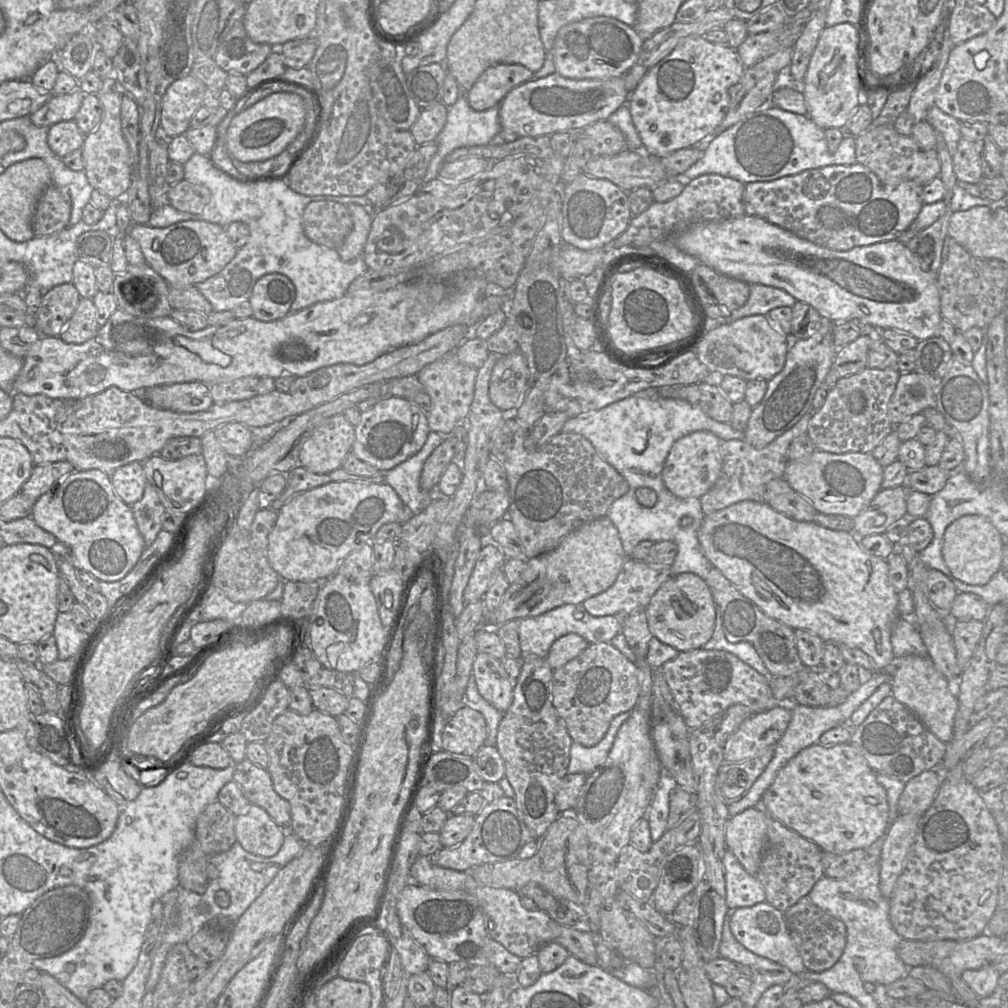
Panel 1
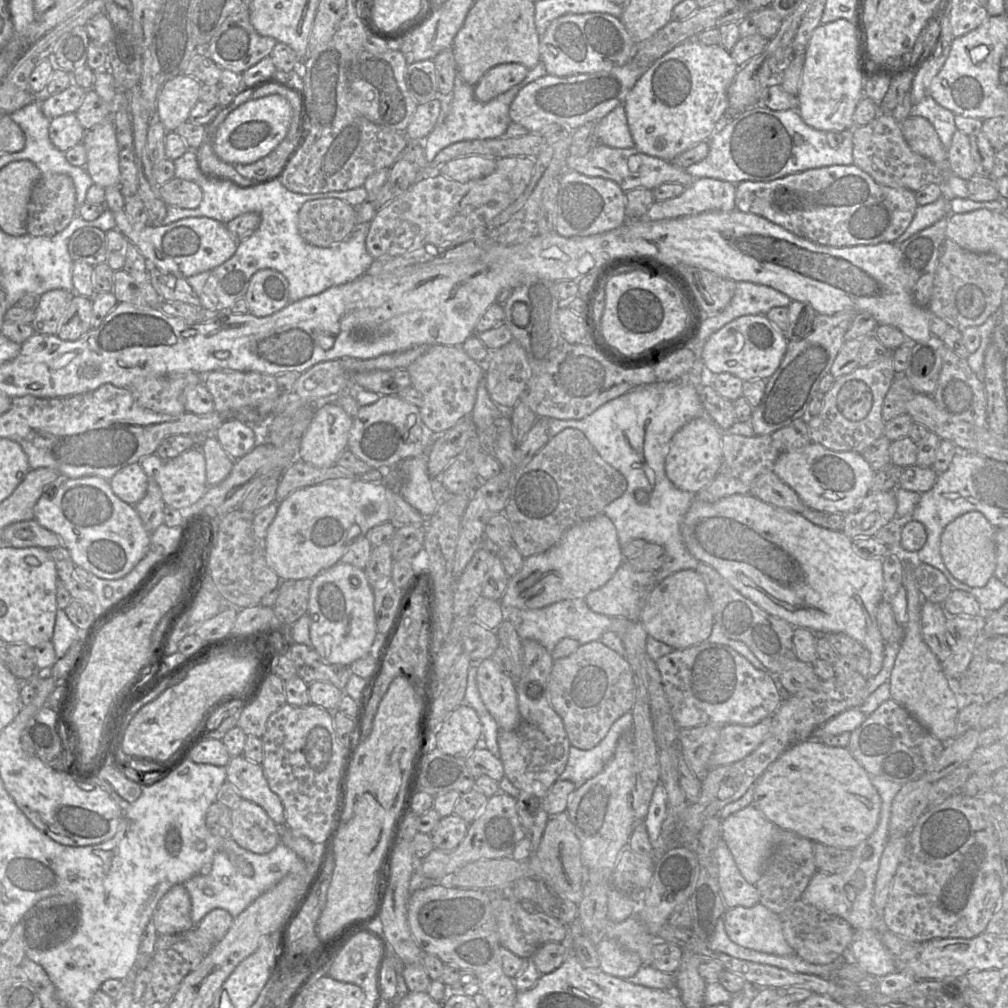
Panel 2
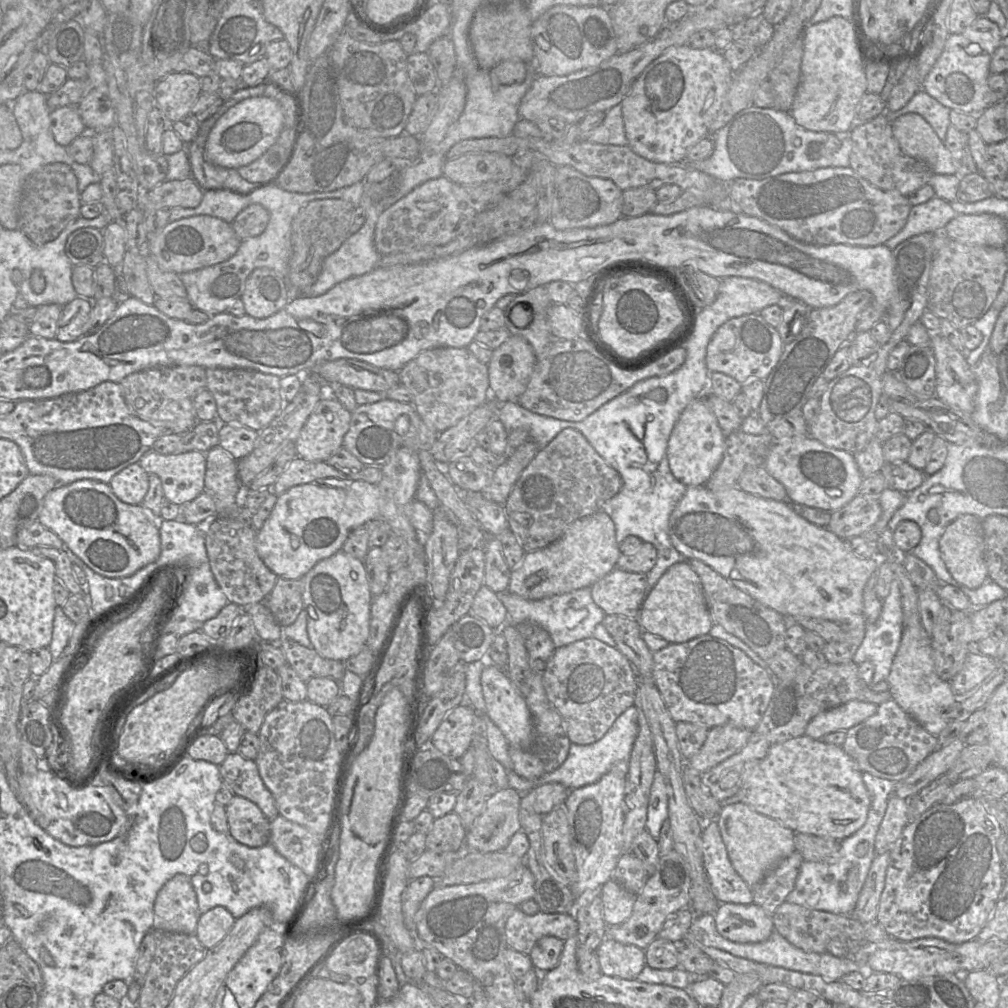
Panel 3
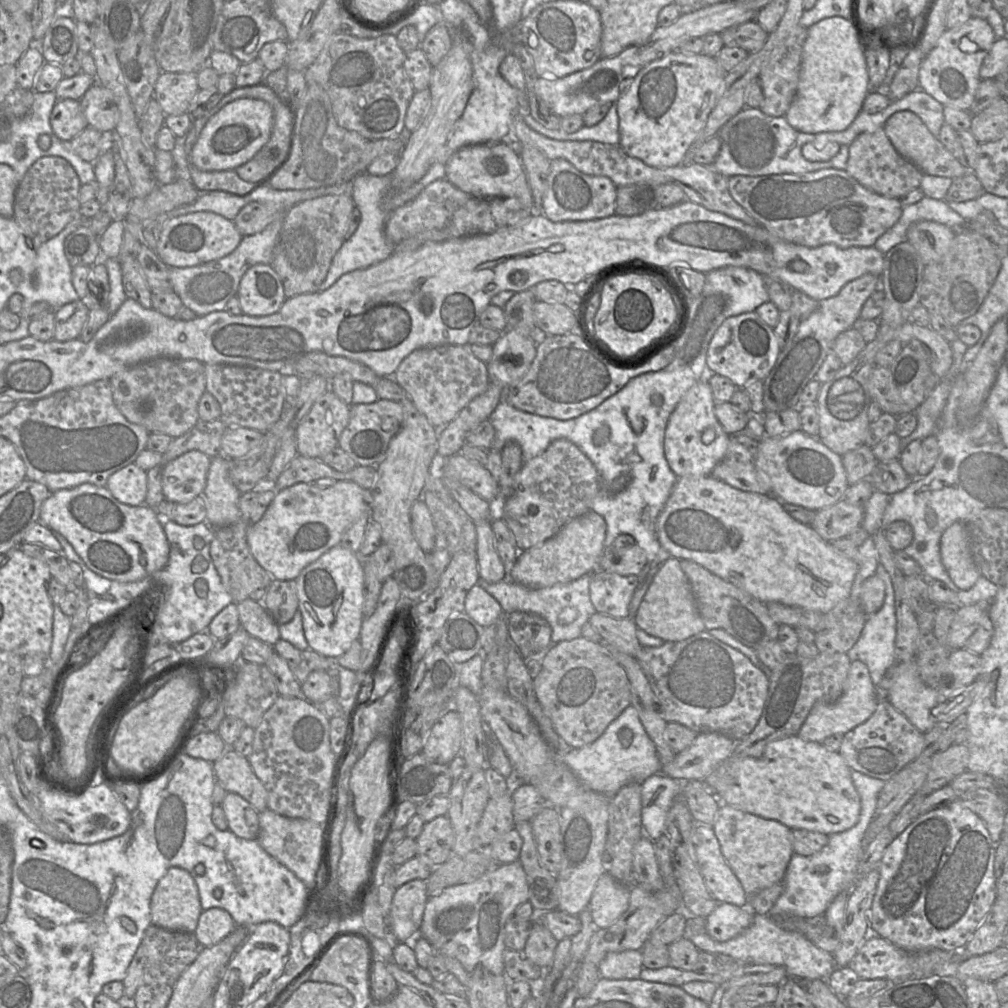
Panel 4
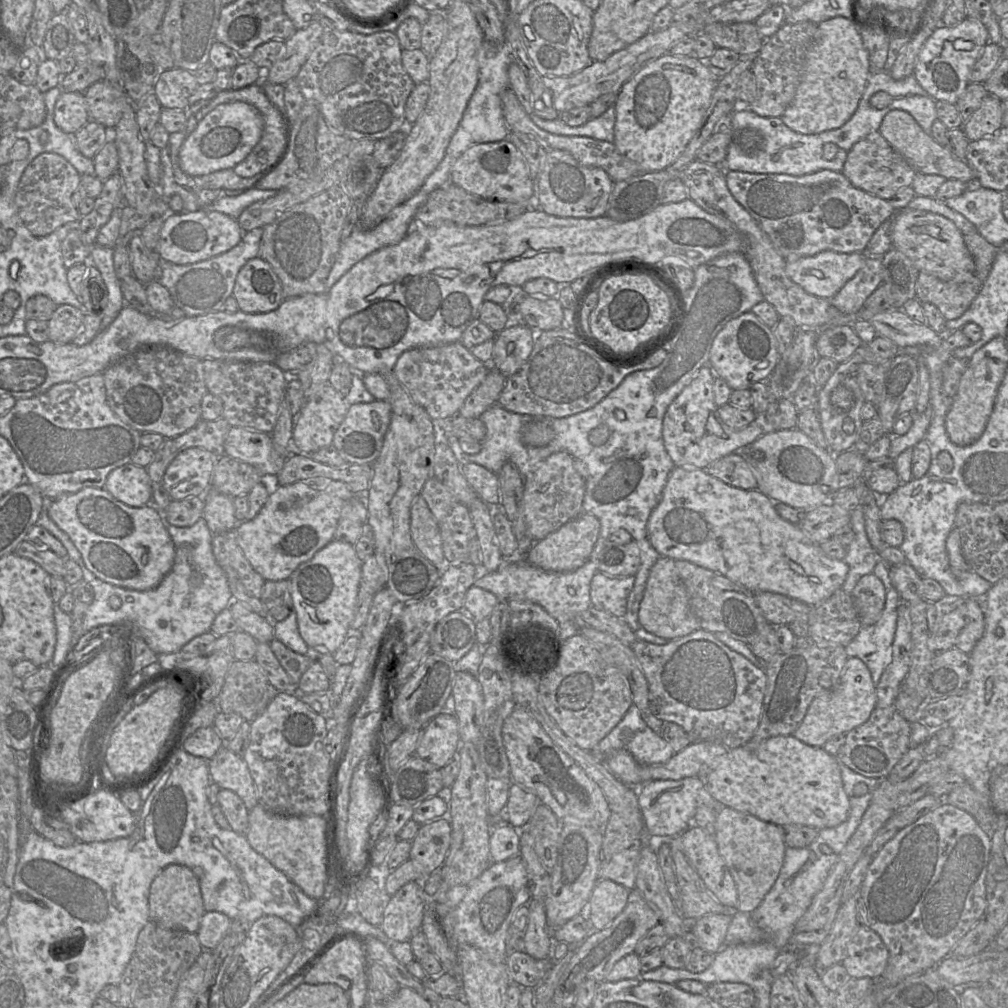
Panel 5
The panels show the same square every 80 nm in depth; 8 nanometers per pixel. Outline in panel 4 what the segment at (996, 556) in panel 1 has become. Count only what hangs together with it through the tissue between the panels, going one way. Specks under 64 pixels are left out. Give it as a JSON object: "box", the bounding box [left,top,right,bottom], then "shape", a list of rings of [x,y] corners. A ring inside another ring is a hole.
{"box":[940,522,982,590],"shape":[[[955,522],[943,532],[940,554],[951,580],[960,589],[969,590],[982,575],[971,554],[969,532],[965,522]]]}

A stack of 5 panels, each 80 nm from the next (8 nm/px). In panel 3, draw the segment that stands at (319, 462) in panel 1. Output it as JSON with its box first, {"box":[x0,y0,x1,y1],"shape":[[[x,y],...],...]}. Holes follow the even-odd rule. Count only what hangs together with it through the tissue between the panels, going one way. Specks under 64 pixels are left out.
{"box":[295,398,351,461],"shape":[[[321,398],[308,417],[295,443],[297,456],[309,461],[327,461],[343,447],[351,412],[335,398]]]}

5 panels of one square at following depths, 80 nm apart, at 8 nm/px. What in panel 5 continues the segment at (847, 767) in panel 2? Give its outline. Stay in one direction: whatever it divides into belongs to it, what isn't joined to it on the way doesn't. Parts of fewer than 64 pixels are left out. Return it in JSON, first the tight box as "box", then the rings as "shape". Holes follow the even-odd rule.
{"box":[701,735,850,830],"shape":[[[778,735],[759,744],[746,743],[728,748],[712,760],[712,765],[701,776],[707,792],[720,804],[781,827],[799,824],[817,830],[835,827],[844,822],[850,810],[850,802],[844,791],[839,760],[823,747],[815,747],[791,735]]]}

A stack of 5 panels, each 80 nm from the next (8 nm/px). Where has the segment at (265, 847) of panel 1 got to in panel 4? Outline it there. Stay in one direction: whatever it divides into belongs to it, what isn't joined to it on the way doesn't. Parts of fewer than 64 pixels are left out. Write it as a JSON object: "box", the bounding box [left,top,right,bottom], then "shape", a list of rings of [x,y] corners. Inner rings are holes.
{"box":[221,792,259,840],"shape":[[[227,792],[221,807],[225,813],[228,830],[237,837],[257,840],[259,834],[259,812],[236,793]]]}

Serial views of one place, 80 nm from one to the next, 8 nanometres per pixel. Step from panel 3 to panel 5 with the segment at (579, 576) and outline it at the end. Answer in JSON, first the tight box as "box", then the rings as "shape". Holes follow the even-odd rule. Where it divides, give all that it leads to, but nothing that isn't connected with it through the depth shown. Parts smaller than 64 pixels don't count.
{"box":[525,513,600,572],"shape":[[[581,513],[544,539],[534,542],[527,551],[525,560],[546,571],[569,572],[576,570],[591,558],[599,532],[600,522],[598,518],[592,514]]]}

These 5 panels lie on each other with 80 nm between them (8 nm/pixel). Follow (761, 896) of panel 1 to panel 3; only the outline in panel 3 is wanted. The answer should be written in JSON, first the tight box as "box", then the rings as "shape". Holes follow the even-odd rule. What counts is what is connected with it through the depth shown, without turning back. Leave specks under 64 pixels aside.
{"box":[702,820,753,904],"shape":[[[716,820],[703,823],[702,853],[704,869],[718,902],[752,904],[753,889],[734,869]]]}

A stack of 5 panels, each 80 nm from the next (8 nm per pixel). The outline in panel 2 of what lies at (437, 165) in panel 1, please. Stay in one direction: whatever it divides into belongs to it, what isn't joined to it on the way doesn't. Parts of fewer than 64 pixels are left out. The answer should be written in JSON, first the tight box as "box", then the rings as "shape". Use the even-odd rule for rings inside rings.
{"box":[422,73,521,164],"shape":[[[457,73],[452,93],[446,96],[440,95],[439,98],[436,98],[440,99],[441,111],[434,129],[422,142],[427,163],[430,164],[441,150],[454,143],[502,137],[512,122],[509,109],[520,90],[521,86],[518,84],[493,100],[482,103],[477,101],[474,96],[474,86],[469,85]]]}

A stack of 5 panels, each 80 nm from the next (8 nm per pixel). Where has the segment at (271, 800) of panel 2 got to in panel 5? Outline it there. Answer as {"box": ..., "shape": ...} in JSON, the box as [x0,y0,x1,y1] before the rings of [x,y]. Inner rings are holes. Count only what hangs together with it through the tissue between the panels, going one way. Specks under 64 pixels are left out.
{"box":[208,746,259,810],"shape":[[[224,746],[208,761],[208,766],[211,781],[236,793],[248,810],[259,804],[255,783],[243,758]]]}

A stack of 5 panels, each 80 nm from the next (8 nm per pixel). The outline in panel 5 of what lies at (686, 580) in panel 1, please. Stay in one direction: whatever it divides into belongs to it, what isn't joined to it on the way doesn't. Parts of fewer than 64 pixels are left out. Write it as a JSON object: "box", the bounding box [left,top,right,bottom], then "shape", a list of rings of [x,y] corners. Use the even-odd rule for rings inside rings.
{"box":[638,557,701,641],"shape":[[[660,557],[653,565],[638,612],[638,622],[642,628],[668,641],[686,636],[701,628],[690,608],[688,592],[678,575],[675,561],[668,557]]]}

